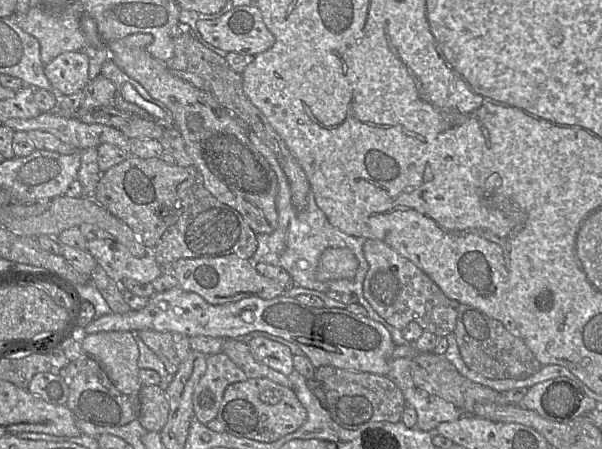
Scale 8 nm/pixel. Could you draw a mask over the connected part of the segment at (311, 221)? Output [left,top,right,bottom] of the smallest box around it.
[248,130,391,333]

